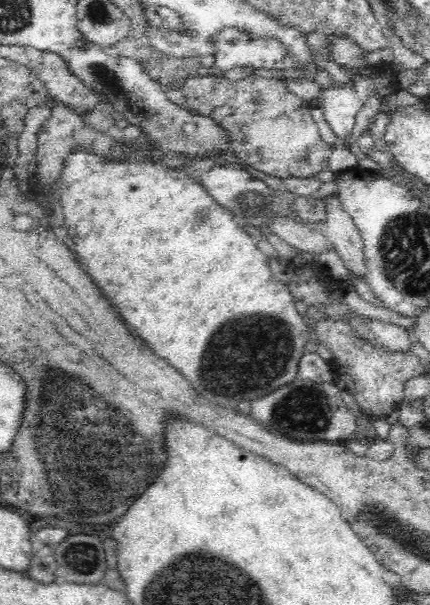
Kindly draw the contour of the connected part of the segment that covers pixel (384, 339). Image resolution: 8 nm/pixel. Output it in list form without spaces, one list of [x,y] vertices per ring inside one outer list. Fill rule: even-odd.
[[[377,321],[357,323],[358,334],[370,338],[374,342],[386,347],[386,350],[410,350],[411,339],[408,329],[390,321]]]

